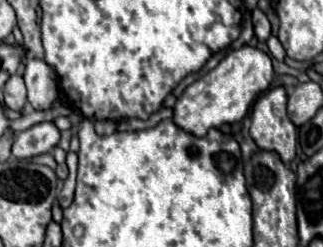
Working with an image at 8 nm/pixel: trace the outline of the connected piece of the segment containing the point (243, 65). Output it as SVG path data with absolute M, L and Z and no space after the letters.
M241 46L231 50L213 70L195 80L185 88L183 96L175 102L175 124L185 132L195 136L205 136L209 128L219 128L221 124L233 124L247 116L251 104L259 94L263 94L273 82L273 62L267 52L255 46Z

